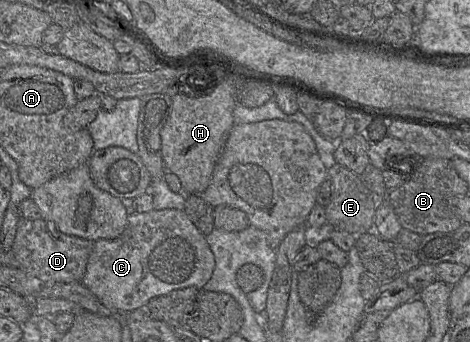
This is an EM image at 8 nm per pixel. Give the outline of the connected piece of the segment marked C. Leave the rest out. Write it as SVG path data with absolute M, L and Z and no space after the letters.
M163 209L128 216L124 231L115 239L94 243L81 283L87 287L106 307L128 314L146 308L148 302L159 296L183 288L203 289L211 279L215 268L215 257L206 237L188 218L184 210Z

